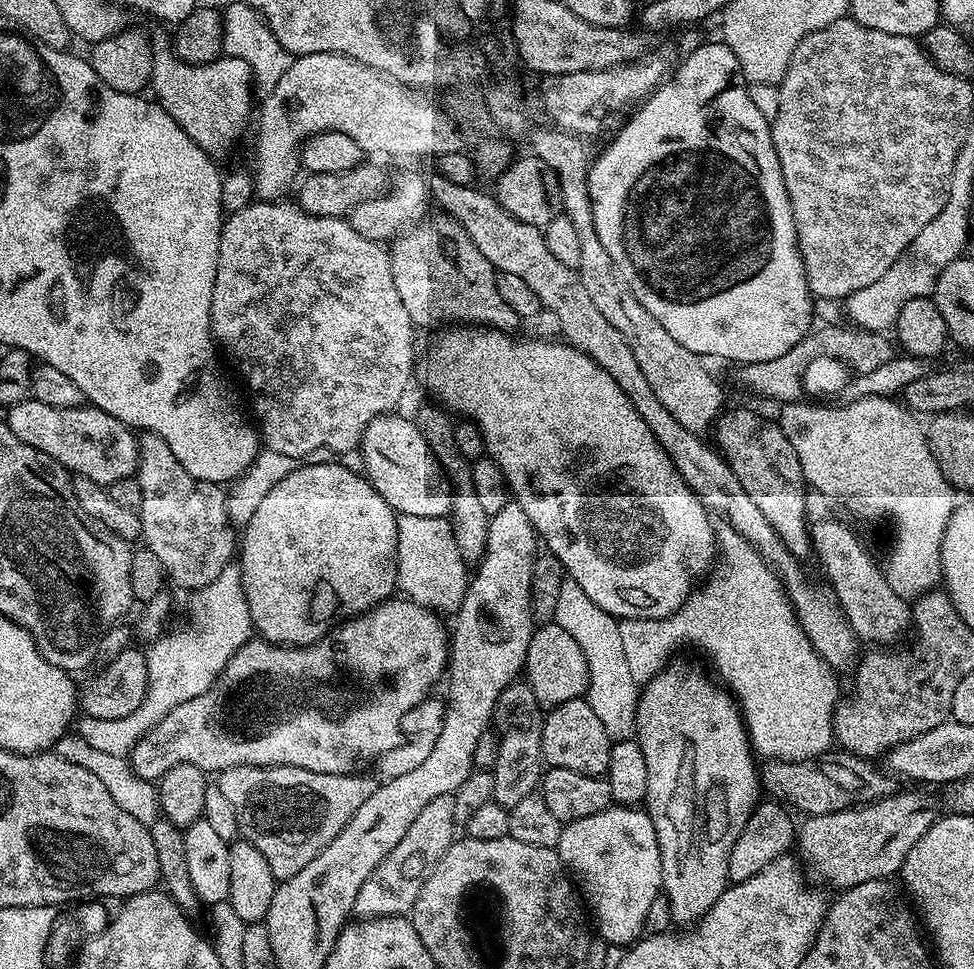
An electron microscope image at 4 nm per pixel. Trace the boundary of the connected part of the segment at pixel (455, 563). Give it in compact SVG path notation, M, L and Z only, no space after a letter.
M399 515L397 522L396 583L399 591L407 599L437 614L455 614L468 589L470 568L464 563L462 554L458 554L451 521L443 516Z

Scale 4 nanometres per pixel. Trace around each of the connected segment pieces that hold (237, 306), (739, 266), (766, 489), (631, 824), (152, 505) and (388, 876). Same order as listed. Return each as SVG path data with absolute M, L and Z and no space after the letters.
M253 202L242 210L231 213L223 221L220 230L220 245L218 246L218 270L214 278L214 294L210 298L210 322L212 323L212 339L216 341L217 345L229 356L230 359L236 363L236 368L240 371L240 376L244 379L246 387L252 391L252 404L256 407L255 419L258 421L258 435L262 441L263 447L270 451L278 451L280 454L289 455L290 458L300 460L301 458L308 458L311 452L316 452L319 448L333 448L336 452L348 452L359 449L360 440L364 436L366 426L370 426L370 422L374 418L391 413L392 408L404 396L404 391L408 388L408 383L411 385L414 380L414 355L412 351L416 348L416 340L412 337L414 333L414 325L410 314L406 314L406 306L402 303L402 297L398 295L398 290L394 286L394 274L390 270L390 252L383 243L371 240L370 238L362 238L362 234L358 234L358 230L354 230L354 226L350 226L347 219L338 216L311 216L309 212L303 212L299 203L292 202L292 204L284 204L285 202Z
M722 42L707 44L703 45L702 50L687 53L680 64L680 73L673 71L663 87L657 87L635 109L637 112L601 150L600 157L591 161L588 189L594 210L594 230L598 230L602 246L606 246L610 258L614 258L614 266L618 266L622 278L626 278L626 286L630 286L634 298L638 298L638 302L642 302L642 306L646 306L646 310L654 314L658 322L662 322L666 334L670 334L674 342L682 342L686 350L698 357L717 356L720 360L733 360L736 366L750 362L770 362L770 358L782 358L786 350L793 348L808 335L814 321L814 297L808 288L802 254L796 245L796 223L790 210L790 198L786 194L786 182L782 178L778 154L774 150L770 122L762 118L754 102L750 102L748 84L740 73L734 50Z
M731 408L721 412L718 421L720 455L727 459L734 474L738 474L738 482L742 482L742 490L746 490L746 494L750 494L754 506L758 506L758 510L762 510L766 522L770 522L770 526L774 526L774 534L778 534L778 538L782 538L782 546L786 546L786 550L790 550L797 558L811 557L814 551L810 515L808 516L807 494L809 495L809 493L806 491L806 481L802 474L802 462L798 462L798 453L794 451L794 446L790 446L790 438L786 438L786 434L782 434L779 423L775 419L767 420L766 417L759 416L752 408Z
M613 806L590 818L567 821L561 827L556 851L559 852L565 869L574 877L583 899L592 900L592 908L596 911L594 928L595 931L596 928L600 931L597 932L599 939L606 941L609 945L621 946L631 946L641 939L645 931L644 923L646 914L650 910L650 902L654 902L654 898L662 892L660 847L654 822L649 818L647 811L640 806Z
M144 432L137 439L139 446L139 466L136 480L142 491L139 506L142 522L141 539L150 551L162 562L167 579L186 592L193 592L214 582L227 566L233 563L238 552L238 532L227 512L227 495L221 485L198 480L190 474L178 458L171 453L170 446L152 432Z
M451 796L434 798L430 806L414 818L410 830L406 830L406 838L386 854L384 863L377 866L371 878L358 890L355 915L360 918L374 916L402 916L411 913L416 905L418 894L426 882L426 878L436 869L436 863L442 858L442 854L454 843L458 825L454 818L454 802Z

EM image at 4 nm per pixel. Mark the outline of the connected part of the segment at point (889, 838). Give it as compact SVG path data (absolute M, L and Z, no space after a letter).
M897 791L890 798L882 798L873 804L862 804L855 808L847 808L844 812L822 814L821 816L808 816L805 824L798 828L798 848L800 844L799 859L806 869L807 875L817 885L829 884L835 890L853 888L862 882L871 880L886 880L903 869L906 854L914 850L918 838L930 830L930 826L938 818L938 800L927 796L924 792Z

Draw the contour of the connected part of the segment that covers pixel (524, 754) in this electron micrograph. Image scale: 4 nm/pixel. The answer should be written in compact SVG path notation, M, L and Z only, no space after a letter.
M513 682L502 690L496 703L494 728L499 733L500 745L496 765L492 773L492 800L503 808L513 808L522 802L522 798L533 795L542 780L542 726L545 709L541 708L534 690L527 682Z

